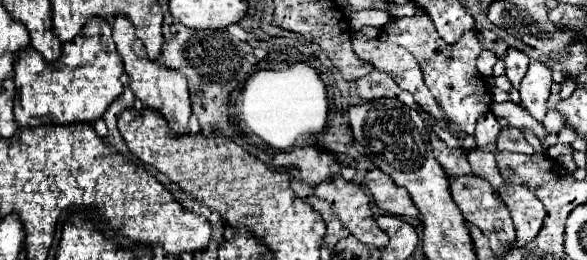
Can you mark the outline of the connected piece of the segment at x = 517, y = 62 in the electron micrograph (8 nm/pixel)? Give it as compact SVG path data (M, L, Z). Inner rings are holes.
M510 48L504 56L500 56L500 60L506 64L506 76L512 82L512 86L518 90L520 88L520 80L526 74L528 68L528 56L516 48Z

